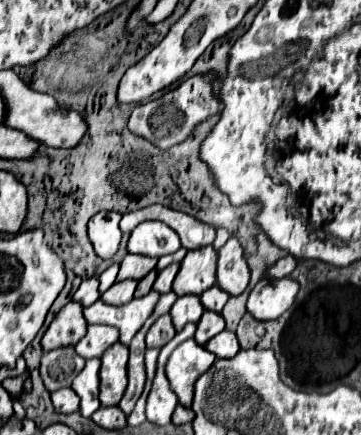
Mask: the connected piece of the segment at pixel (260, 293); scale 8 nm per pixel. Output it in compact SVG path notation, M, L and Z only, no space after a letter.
M263 278L251 290L247 300L247 312L253 314L257 320L273 320L279 318L285 310L289 310L299 294L299 282L293 278L269 280Z

